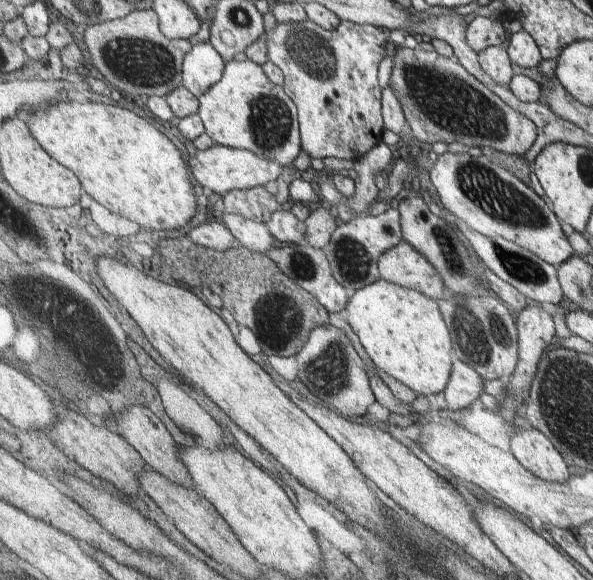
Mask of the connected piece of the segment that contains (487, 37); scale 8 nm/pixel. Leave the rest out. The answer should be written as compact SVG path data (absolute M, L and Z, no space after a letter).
M475 16L466 27L467 43L477 53L481 53L489 47L499 46L501 43L505 43L505 39L507 39L507 31L505 31L503 23L497 19Z

